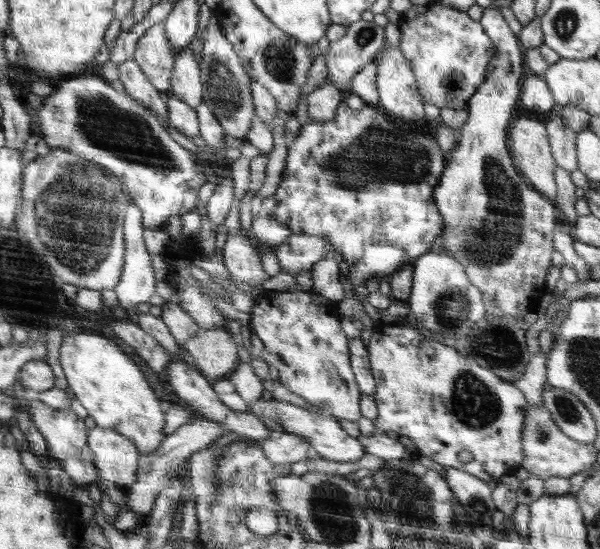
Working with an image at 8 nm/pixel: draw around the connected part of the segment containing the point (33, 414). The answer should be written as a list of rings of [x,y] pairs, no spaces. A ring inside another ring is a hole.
[[[31,396],[30,400],[26,402],[26,413],[30,416],[35,428],[48,442],[50,458],[53,458],[68,472],[77,487],[85,488],[87,484],[94,484],[94,480],[100,478],[93,462],[92,450],[88,447],[87,440],[90,429],[82,418],[75,415],[71,408],[54,409]]]

